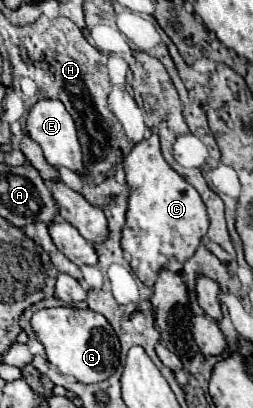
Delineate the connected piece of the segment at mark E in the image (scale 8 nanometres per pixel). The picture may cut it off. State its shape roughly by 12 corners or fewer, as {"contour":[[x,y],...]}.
{"contour":[[40,99],[26,131],[48,165],[86,173],[72,115]]}

